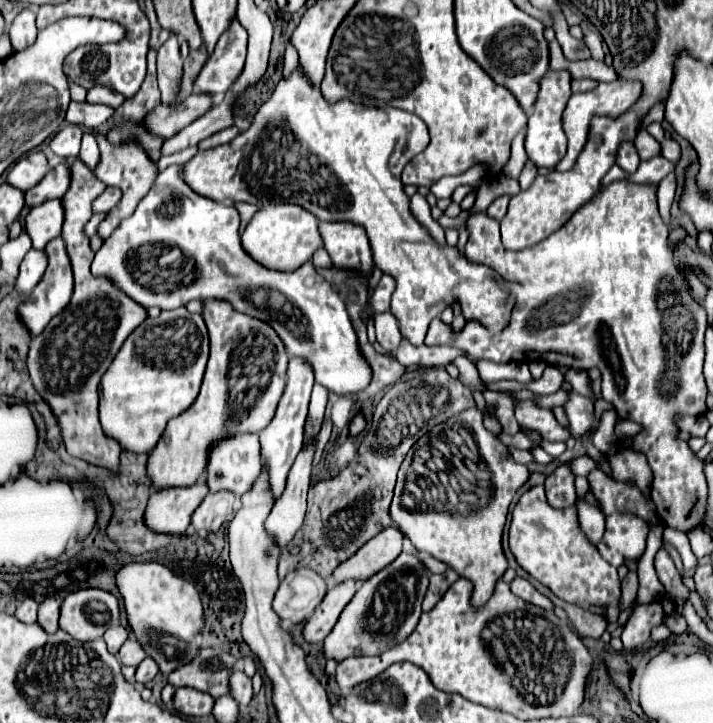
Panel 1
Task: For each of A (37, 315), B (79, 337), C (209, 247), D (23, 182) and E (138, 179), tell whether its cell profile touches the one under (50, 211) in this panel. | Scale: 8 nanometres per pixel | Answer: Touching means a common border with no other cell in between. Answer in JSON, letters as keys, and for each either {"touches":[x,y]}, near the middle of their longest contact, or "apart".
{"A":{"touches":[50,240]},"B":{"touches":[64,217]},"C":"apart","D":"apart","E":"apart"}

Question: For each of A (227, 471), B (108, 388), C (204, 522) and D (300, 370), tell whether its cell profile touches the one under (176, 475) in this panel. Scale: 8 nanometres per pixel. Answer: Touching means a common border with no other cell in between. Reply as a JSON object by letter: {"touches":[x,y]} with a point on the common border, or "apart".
{"A":{"touches":[221,440]},"B":{"touches":[200,385]},"C":"apart","D":{"touches":[280,397]}}

